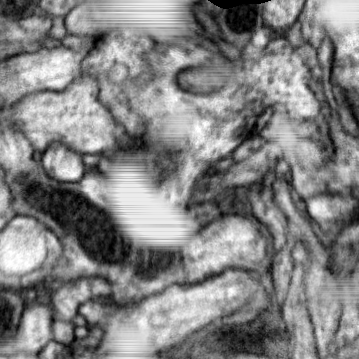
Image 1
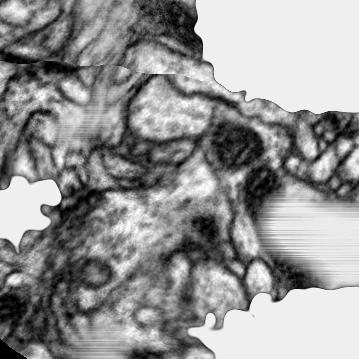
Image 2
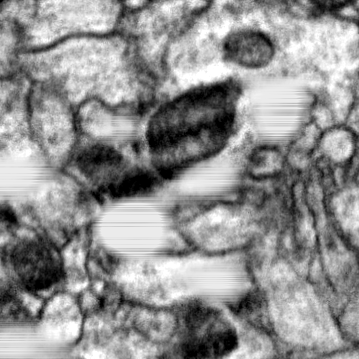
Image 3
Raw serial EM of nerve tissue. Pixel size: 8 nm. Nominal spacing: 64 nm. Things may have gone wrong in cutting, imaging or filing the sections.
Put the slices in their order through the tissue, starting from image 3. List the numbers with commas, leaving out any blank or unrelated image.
3, 1, 2

